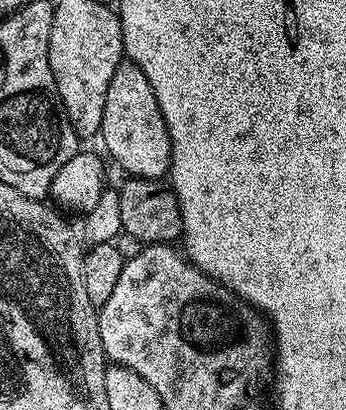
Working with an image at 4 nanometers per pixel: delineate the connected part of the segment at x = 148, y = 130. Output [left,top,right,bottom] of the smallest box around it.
[101,61,170,179]

